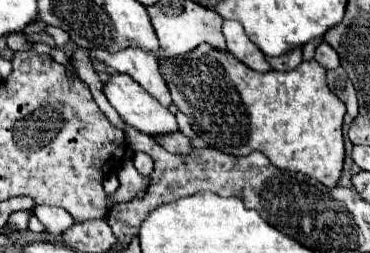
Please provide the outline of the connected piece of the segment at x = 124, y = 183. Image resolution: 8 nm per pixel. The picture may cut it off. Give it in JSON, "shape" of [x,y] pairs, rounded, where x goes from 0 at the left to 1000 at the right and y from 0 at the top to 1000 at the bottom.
{"shape":[[[341,636],[324,676],[319,676],[319,708],[324,708],[324,739],[314,747],[314,763],[297,771],[297,802],[341,802],[341,794],[357,794],[368,779],[373,755],[395,747],[400,723],[405,723],[405,700],[384,700],[357,636]]]}

